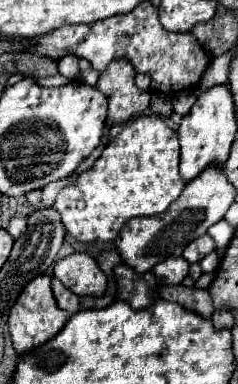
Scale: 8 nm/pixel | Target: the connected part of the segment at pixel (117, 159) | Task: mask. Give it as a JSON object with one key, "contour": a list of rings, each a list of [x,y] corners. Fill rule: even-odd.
{"contour":[[[141,114],[129,120],[117,136],[107,144],[103,154],[95,160],[95,164],[77,176],[77,180],[69,186],[65,186],[55,202],[53,208],[59,212],[61,222],[65,224],[65,230],[69,236],[73,236],[79,242],[113,242],[125,222],[135,216],[157,216],[163,214],[173,200],[179,198],[181,190],[185,186],[185,180],[179,176],[179,138],[177,132],[171,130],[161,118]]]}

